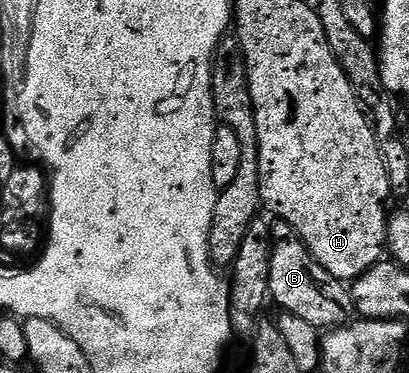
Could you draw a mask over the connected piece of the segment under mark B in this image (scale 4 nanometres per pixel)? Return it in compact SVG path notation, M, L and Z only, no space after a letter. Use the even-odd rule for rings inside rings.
M276 219L271 222L271 226L269 298L272 301L276 300L283 312L298 315L298 319L306 319L306 323L321 331L338 329L353 320L357 316L357 311L349 286L330 275L326 267L322 267L313 259L306 243L294 231L294 227L290 227L290 223Z

